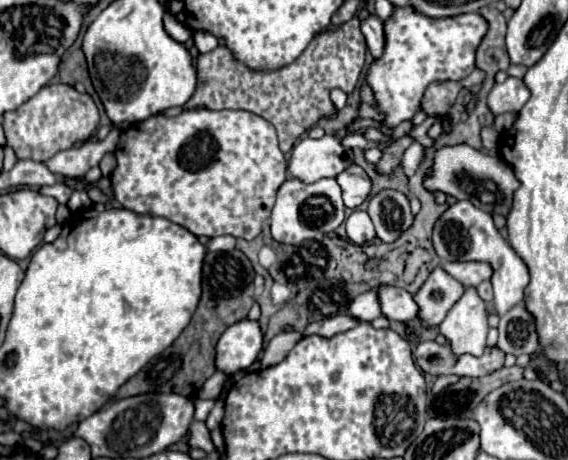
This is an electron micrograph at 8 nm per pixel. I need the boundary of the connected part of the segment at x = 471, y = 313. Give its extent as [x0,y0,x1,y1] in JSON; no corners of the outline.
[439,286,489,356]

